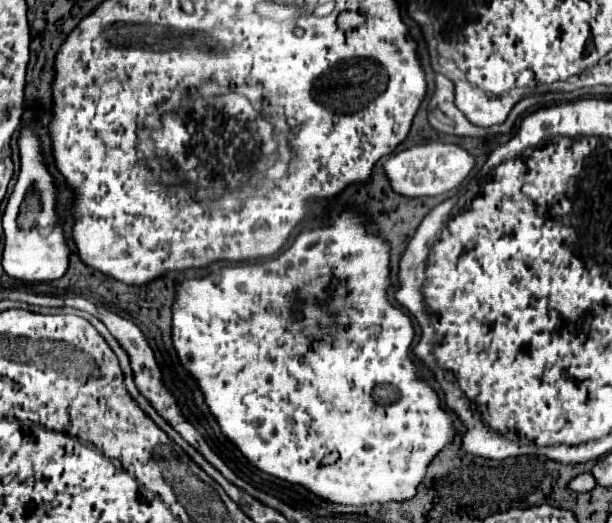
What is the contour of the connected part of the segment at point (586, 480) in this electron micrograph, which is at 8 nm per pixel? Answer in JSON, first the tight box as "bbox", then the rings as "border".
{"bbox":[568,474,596,492],"border":[[[578,474],[576,478],[572,478],[568,482],[568,488],[574,492],[590,492],[594,486],[596,486],[596,482],[594,482],[592,474]]]}

